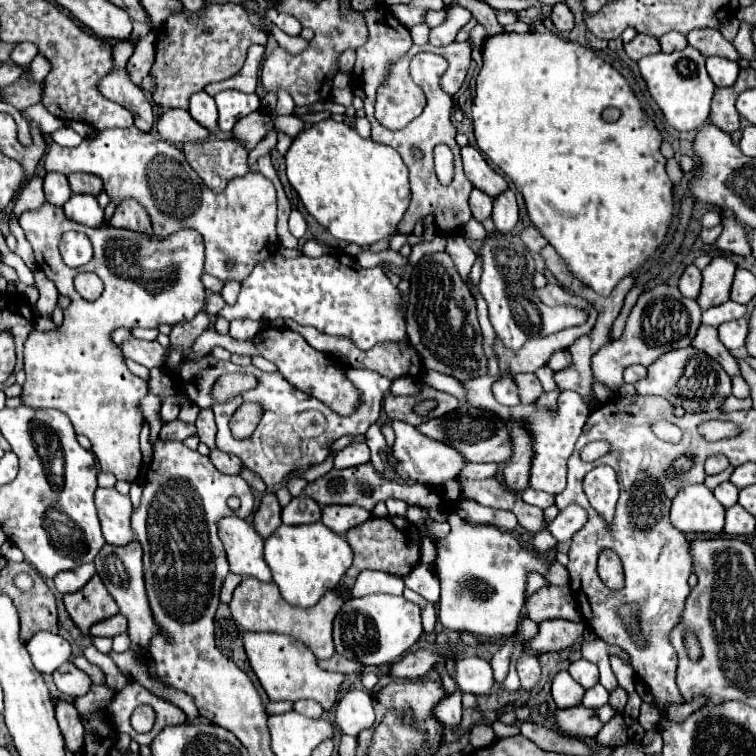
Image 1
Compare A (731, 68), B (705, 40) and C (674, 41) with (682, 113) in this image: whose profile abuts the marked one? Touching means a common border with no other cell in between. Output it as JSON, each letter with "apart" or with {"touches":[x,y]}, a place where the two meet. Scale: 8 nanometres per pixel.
{"A":{"touches":[709,74]},"B":{"touches":[697,49]},"C":{"touches":[675,50]}}

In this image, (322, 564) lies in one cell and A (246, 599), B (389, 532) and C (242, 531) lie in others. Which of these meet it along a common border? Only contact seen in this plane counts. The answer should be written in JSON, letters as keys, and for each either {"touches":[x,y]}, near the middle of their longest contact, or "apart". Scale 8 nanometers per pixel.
{"A":{"touches":[299,606]},"B":{"touches":[353,555]},"C":{"touches":[266,561]}}

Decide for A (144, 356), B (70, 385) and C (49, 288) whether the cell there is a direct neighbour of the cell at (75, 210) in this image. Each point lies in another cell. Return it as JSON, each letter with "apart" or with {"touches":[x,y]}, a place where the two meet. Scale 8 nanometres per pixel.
{"A":"apart","B":{"touches":[78,222]},"C":"apart"}

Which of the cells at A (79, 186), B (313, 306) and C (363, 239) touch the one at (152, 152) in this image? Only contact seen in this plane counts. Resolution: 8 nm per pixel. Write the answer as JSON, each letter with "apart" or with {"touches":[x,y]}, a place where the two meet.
{"A":{"touches":[92,174]},"B":{"touches":[256,264]},"C":"apart"}

